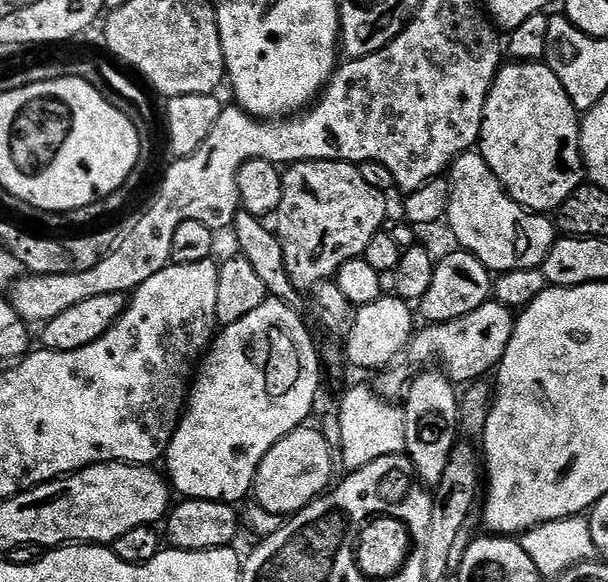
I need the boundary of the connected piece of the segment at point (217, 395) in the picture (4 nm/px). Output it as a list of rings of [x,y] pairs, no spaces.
[[[266,300],[263,304],[259,304],[259,308],[255,308],[255,312],[243,316],[243,320],[235,320],[235,324],[224,327],[214,337],[211,349],[200,359],[199,365],[196,367],[195,377],[192,379],[191,389],[187,394],[187,409],[182,413],[181,421],[177,423],[177,430],[173,433],[172,440],[169,441],[169,447],[166,448],[163,459],[163,465],[169,469],[169,474],[167,473],[168,481],[176,493],[177,490],[181,493],[182,499],[202,498],[212,502],[244,503],[247,495],[253,489],[253,481],[263,456],[267,456],[267,452],[271,452],[271,448],[275,444],[279,444],[279,440],[283,440],[283,436],[287,436],[291,431],[297,430],[310,421],[308,419],[309,413],[312,412],[313,405],[317,402],[317,389],[321,386],[323,362],[319,357],[319,350],[313,347],[313,338],[309,335],[308,328],[305,327],[305,320],[302,315],[297,314],[291,308],[287,308],[287,304],[276,300]]]

